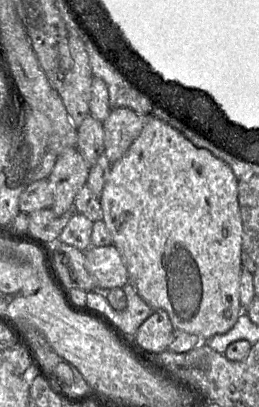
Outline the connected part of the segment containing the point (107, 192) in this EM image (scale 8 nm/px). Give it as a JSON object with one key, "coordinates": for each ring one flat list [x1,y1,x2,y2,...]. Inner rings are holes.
{"coordinates":[[145,116,144,126,128,151,112,164,108,179,100,197,102,220,113,238,128,270,130,283,138,294,154,310,165,311,176,331,195,334,207,340,217,334,227,333,243,312,240,302,240,276,242,272,242,219,238,201,239,180,231,167,211,154,194,146,181,132,155,116]]}

